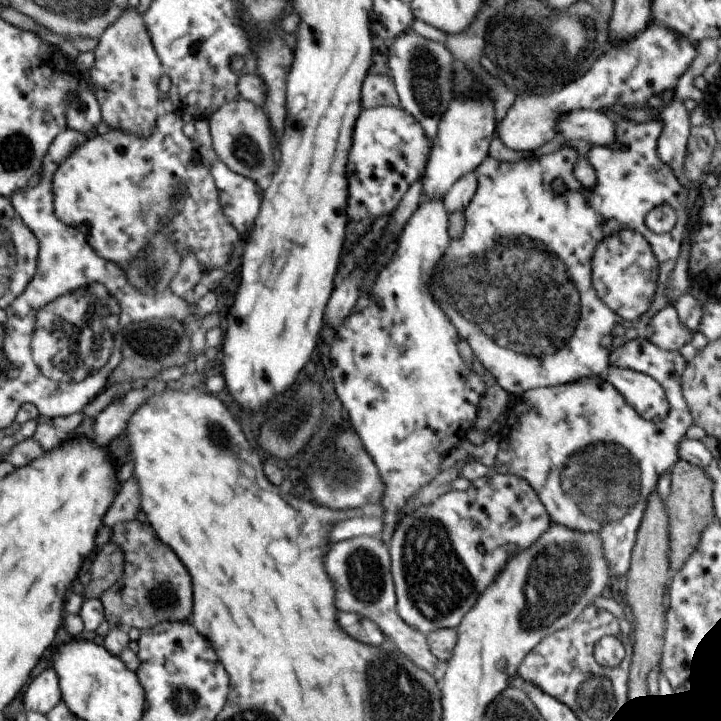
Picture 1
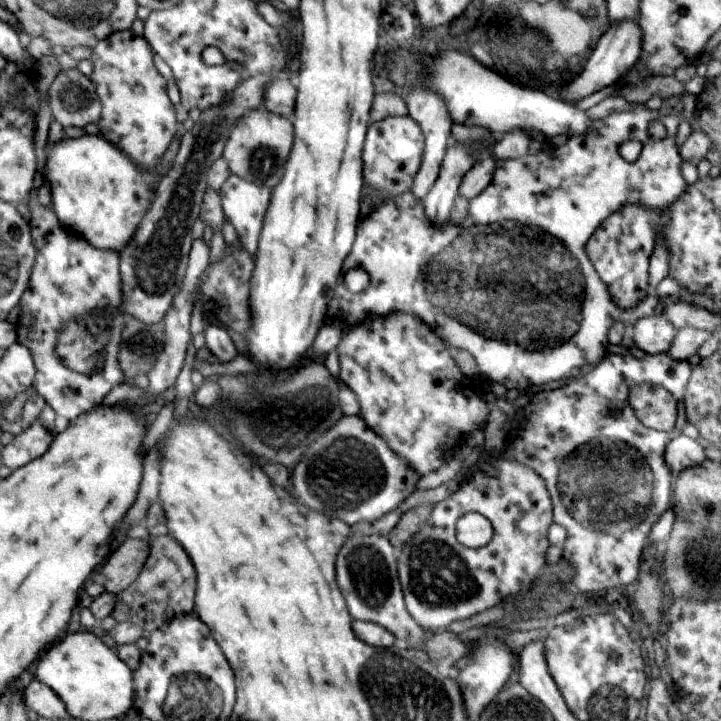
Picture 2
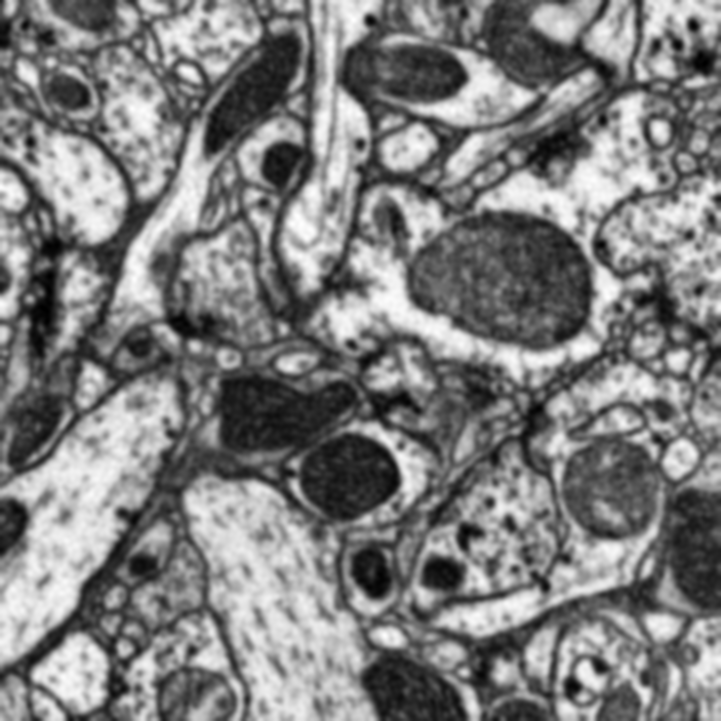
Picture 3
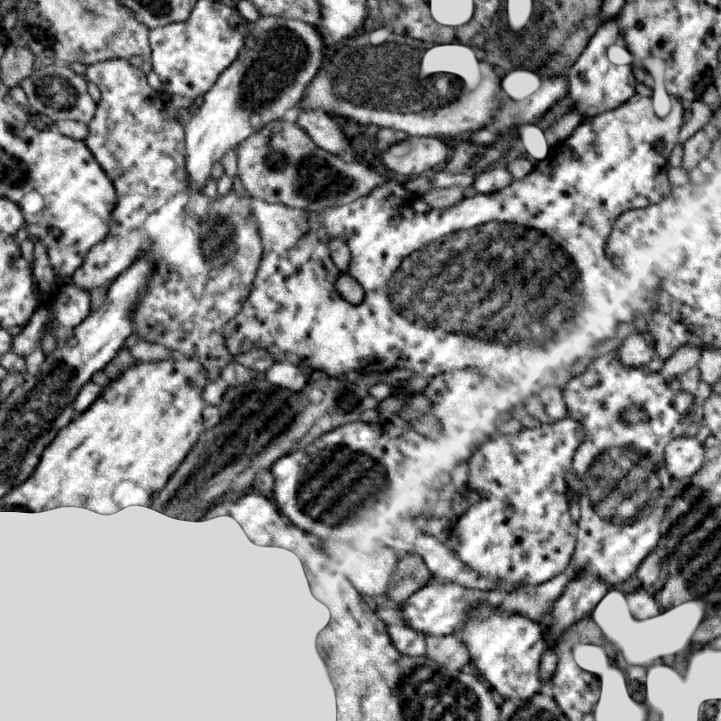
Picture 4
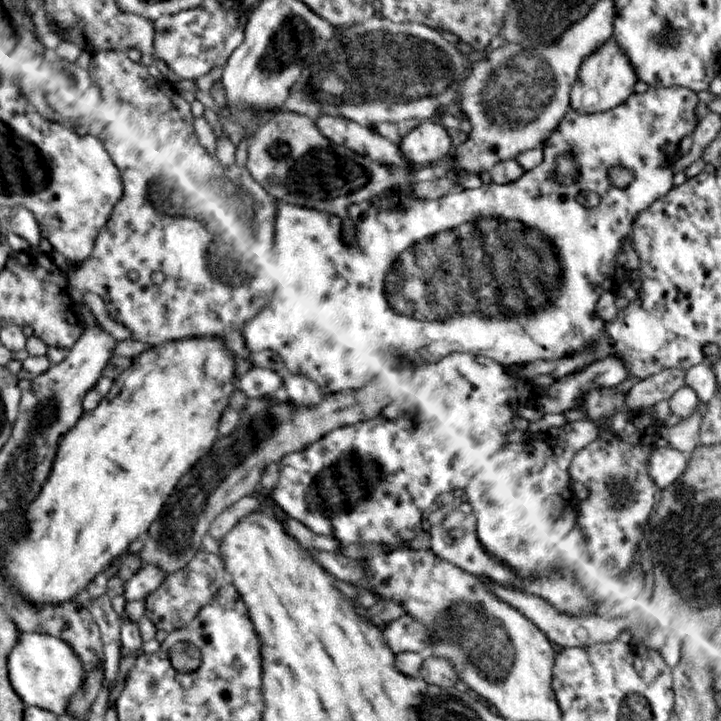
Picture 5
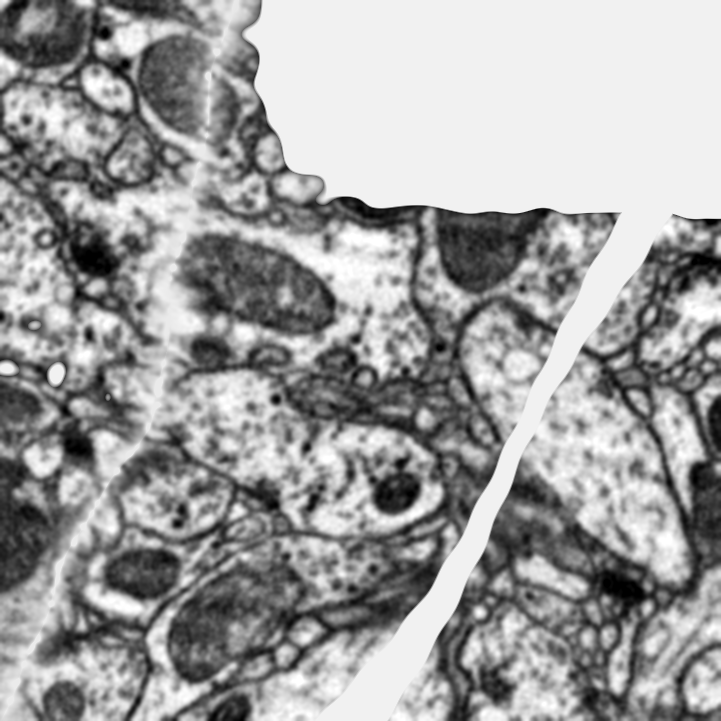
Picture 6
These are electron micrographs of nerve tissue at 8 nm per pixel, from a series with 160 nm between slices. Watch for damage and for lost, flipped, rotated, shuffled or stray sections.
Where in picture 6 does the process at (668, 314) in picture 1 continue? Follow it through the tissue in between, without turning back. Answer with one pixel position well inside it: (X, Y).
(344, 481)

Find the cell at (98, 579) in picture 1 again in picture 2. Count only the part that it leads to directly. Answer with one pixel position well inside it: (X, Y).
(123, 567)

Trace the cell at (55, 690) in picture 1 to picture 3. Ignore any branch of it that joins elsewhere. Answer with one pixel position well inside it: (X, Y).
(53, 715)

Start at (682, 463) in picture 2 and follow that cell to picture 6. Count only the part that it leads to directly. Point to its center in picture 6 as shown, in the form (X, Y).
(41, 460)

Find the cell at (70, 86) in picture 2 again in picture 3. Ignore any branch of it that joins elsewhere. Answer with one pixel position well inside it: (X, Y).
(73, 95)

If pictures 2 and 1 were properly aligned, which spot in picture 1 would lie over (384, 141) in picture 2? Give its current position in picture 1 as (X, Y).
(384, 141)

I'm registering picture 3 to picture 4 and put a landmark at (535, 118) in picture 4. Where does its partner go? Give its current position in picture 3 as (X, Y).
(542, 111)

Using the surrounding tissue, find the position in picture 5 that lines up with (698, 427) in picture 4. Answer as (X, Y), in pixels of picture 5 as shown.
(686, 430)

